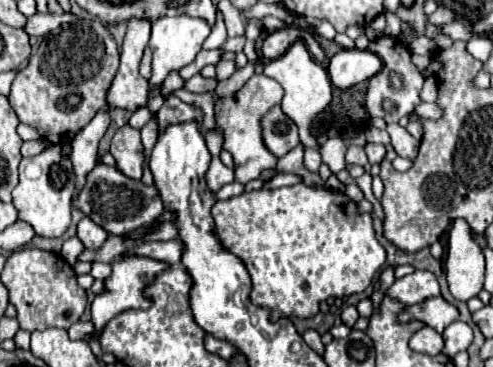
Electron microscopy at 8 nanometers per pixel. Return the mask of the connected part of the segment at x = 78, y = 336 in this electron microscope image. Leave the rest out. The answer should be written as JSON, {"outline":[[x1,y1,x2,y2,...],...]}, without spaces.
{"outline":[[75,322,67,332,69,332,71,340,83,340,87,334,93,332,93,324,91,322]]}

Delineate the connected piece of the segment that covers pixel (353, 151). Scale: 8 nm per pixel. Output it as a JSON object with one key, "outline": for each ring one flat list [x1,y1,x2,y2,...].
{"outline":[[349,146,345,160,347,160,347,164,365,166,365,164,367,164,367,154,365,154,365,150,363,150,361,146]]}

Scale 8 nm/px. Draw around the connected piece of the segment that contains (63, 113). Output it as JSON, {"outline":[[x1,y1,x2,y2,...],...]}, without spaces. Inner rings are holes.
{"outline":[[99,20,63,24,47,34,29,64,17,72,9,102,23,124,33,126,51,144,67,144,107,104,107,90,119,68,119,48,109,28],[89,66,93,72,89,72],[87,68,87,78,85,78]]}

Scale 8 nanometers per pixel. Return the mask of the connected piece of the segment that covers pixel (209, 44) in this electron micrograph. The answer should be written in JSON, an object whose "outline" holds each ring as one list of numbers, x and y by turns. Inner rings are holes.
{"outline":[[217,12,217,20,211,28,211,34,207,36,205,44,203,44,203,50,215,50,219,48,223,42,227,40,227,30,225,30,225,22,223,22,223,14]]}

